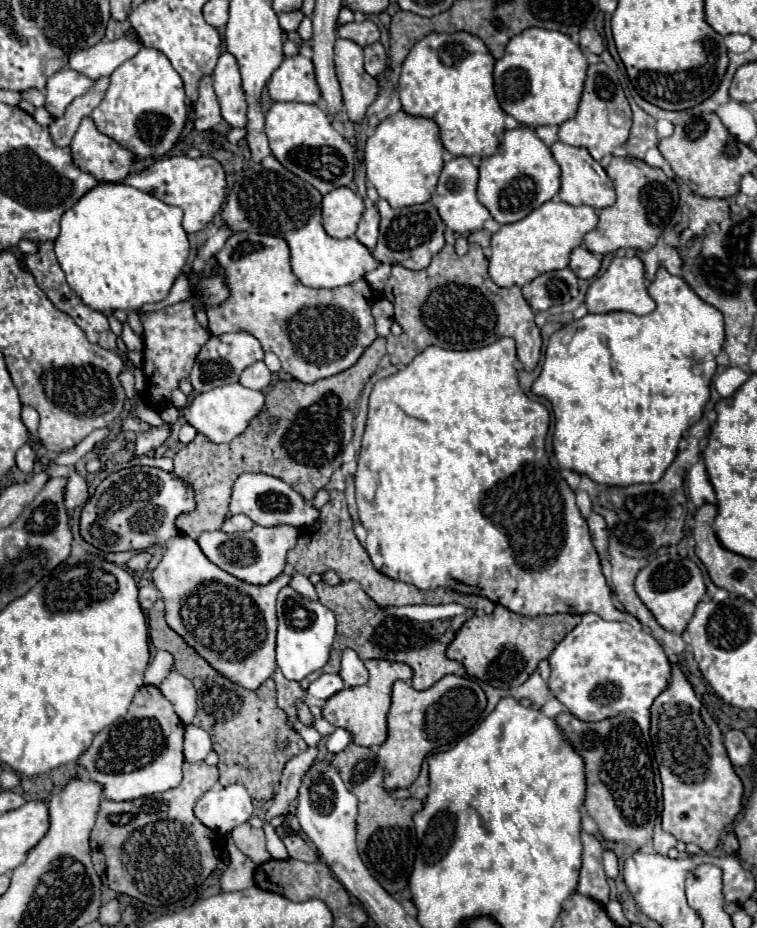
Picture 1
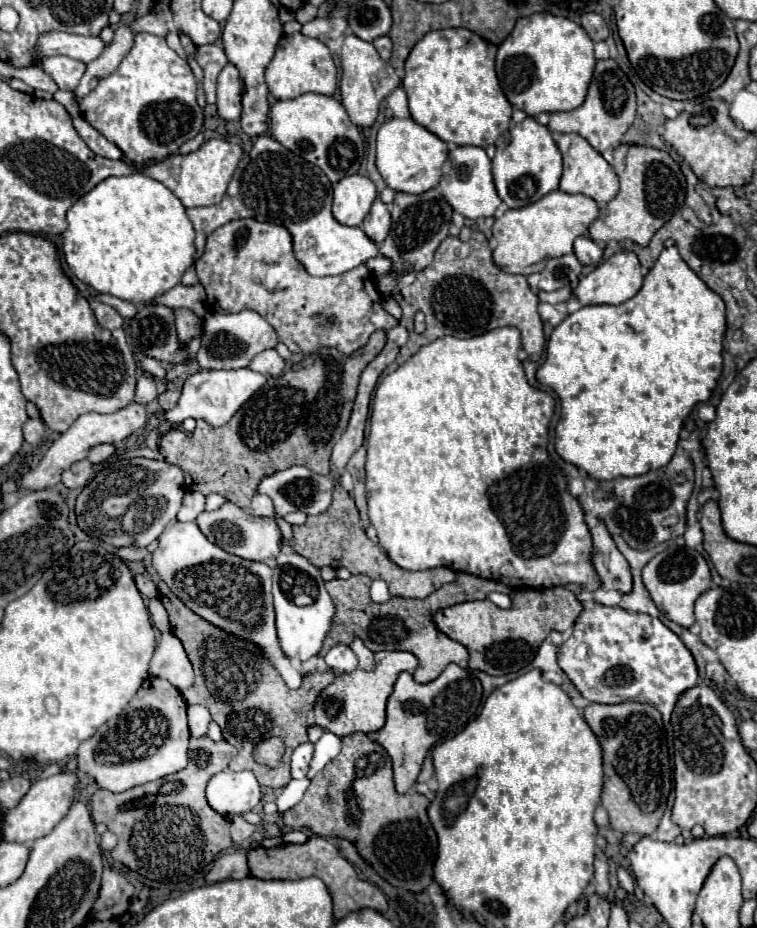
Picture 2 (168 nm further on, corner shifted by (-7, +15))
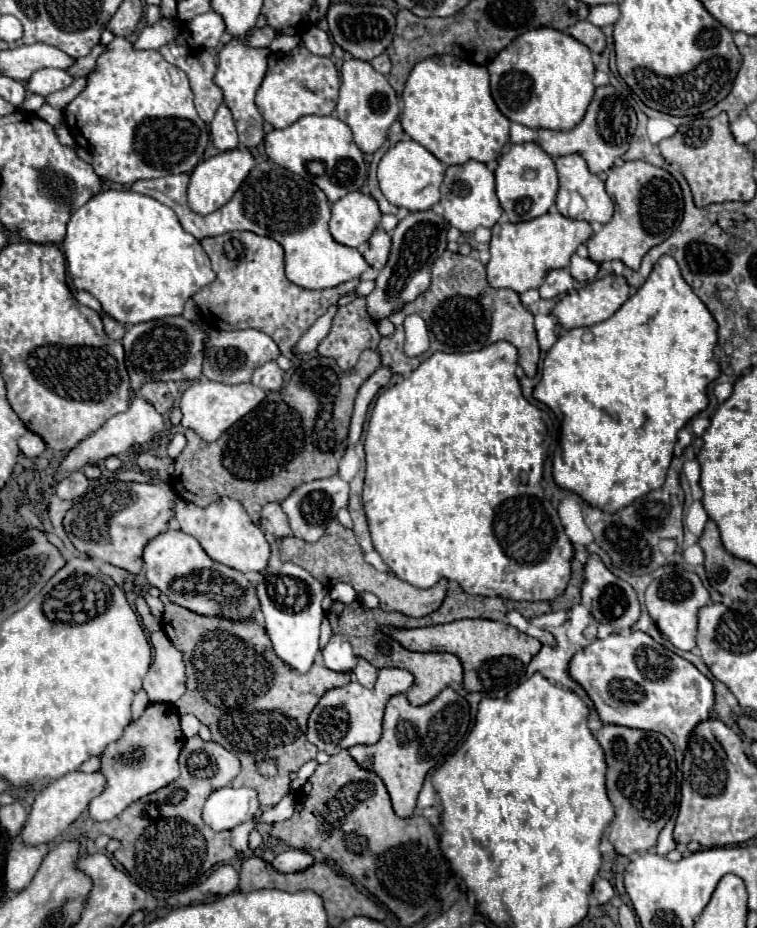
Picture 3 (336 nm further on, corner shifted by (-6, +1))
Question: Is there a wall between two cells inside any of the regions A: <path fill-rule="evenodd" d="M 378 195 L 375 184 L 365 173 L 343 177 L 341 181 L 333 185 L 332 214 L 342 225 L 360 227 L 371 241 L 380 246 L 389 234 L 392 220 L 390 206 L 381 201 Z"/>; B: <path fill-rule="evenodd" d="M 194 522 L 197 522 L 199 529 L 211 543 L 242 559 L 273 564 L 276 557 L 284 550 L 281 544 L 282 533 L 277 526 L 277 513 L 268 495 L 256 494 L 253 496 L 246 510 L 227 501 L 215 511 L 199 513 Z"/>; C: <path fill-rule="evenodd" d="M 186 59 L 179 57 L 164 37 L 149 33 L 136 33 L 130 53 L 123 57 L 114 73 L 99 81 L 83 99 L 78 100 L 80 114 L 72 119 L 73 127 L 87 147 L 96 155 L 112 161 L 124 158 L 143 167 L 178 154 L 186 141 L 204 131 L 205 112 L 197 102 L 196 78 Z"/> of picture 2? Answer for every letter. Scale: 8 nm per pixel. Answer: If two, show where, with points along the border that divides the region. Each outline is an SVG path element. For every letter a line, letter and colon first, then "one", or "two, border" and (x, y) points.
A: two, border (378, 197), (370, 206), (360, 226)
B: two, border (245, 510), (254, 515), (276, 518)
C: two, border (80, 113), (92, 126), (110, 140), (124, 157)

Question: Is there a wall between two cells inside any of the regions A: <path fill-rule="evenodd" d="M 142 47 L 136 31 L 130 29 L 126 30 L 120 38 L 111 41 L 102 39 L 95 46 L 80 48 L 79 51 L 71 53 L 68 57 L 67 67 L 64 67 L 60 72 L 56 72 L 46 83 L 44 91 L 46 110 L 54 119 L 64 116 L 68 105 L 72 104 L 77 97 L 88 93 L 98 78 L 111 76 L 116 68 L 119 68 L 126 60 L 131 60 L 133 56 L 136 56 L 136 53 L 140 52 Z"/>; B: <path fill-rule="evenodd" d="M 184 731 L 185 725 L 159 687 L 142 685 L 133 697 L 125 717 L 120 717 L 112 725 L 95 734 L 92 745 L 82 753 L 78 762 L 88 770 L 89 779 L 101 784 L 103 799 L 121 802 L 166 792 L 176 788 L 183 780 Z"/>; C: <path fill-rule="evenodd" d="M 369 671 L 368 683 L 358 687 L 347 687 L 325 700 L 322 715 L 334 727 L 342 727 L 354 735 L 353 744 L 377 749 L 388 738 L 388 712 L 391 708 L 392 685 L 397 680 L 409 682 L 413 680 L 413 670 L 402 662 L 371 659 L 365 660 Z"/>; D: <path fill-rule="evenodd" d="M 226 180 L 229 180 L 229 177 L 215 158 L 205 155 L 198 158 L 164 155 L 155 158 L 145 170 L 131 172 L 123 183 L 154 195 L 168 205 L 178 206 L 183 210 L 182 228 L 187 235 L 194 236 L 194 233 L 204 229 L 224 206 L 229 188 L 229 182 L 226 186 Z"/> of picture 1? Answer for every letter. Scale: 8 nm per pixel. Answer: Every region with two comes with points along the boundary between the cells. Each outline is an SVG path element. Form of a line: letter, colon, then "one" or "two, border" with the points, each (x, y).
A: two, border (66, 67), (75, 69), (94, 81)
B: one
C: one
D: one

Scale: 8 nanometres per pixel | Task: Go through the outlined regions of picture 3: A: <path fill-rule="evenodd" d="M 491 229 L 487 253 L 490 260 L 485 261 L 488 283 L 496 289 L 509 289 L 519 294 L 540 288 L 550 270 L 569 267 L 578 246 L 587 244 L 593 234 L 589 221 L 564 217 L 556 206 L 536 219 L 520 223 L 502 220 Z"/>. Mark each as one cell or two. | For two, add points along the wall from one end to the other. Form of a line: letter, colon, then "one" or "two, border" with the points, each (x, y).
A: one

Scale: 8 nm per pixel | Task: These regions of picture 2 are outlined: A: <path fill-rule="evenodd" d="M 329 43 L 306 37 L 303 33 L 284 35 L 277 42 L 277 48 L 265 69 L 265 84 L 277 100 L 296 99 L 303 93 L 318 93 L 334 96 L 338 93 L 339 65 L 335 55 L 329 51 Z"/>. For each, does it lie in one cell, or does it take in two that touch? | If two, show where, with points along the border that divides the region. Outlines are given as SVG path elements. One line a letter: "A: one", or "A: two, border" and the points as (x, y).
A: one

